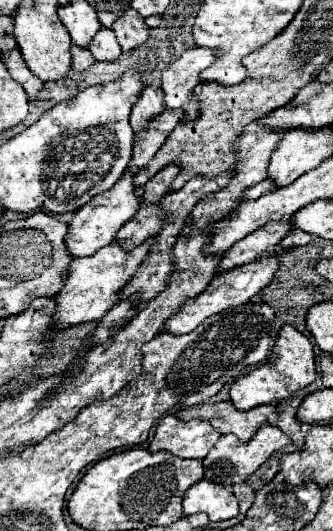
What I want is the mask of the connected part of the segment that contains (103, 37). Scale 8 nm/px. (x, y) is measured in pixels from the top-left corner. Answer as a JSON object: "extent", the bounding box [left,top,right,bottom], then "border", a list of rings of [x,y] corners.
{"extent":[89,27,123,61],"border":[[[105,27],[95,35],[95,39],[89,45],[89,51],[93,53],[93,57],[97,61],[115,61],[123,53],[119,43],[117,43],[115,33],[111,29],[105,29]]]}

